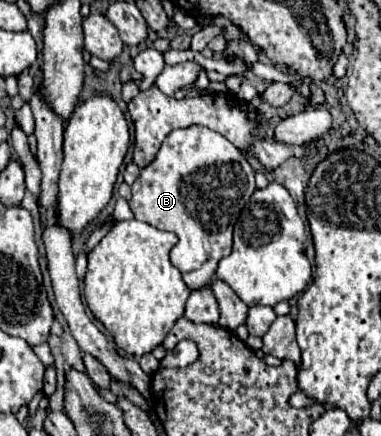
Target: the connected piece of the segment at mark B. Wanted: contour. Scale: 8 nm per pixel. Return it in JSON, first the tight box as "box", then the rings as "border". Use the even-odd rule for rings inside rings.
{"box":[129,126,255,290],"border":[[[189,126],[173,130],[165,138],[157,158],[141,170],[131,190],[133,198],[129,206],[137,220],[143,220],[159,230],[171,230],[179,236],[177,246],[173,246],[171,250],[171,264],[183,274],[185,284],[191,290],[197,290],[211,282],[211,276],[215,274],[219,260],[231,254],[233,226],[239,218],[241,208],[255,192],[255,174],[247,158],[225,136],[203,126]]]}

